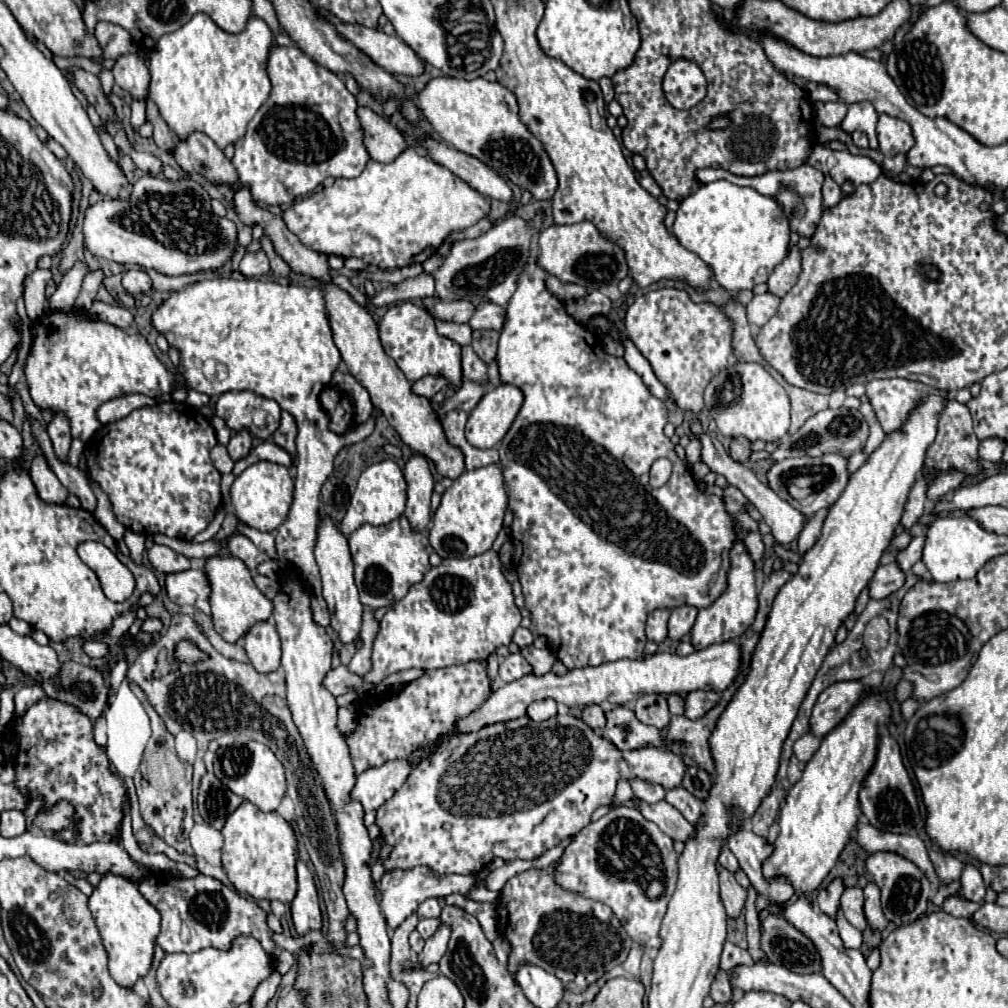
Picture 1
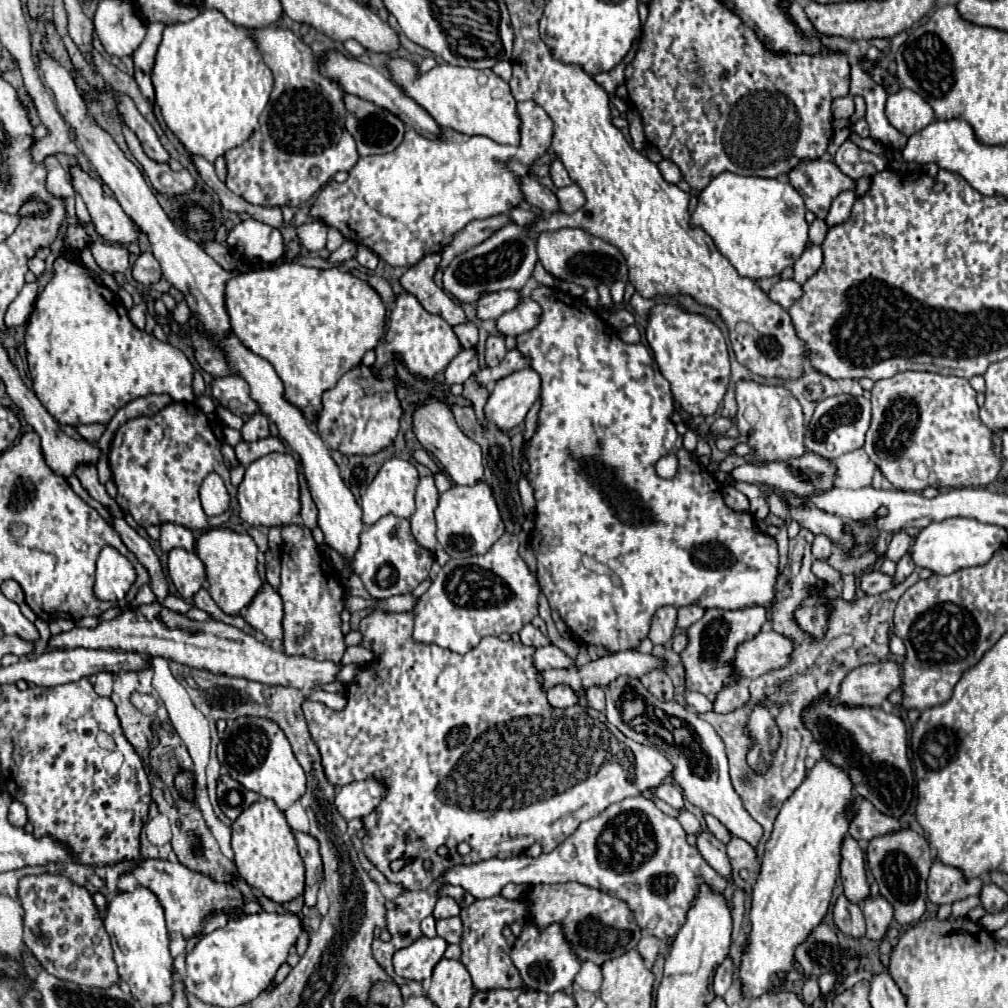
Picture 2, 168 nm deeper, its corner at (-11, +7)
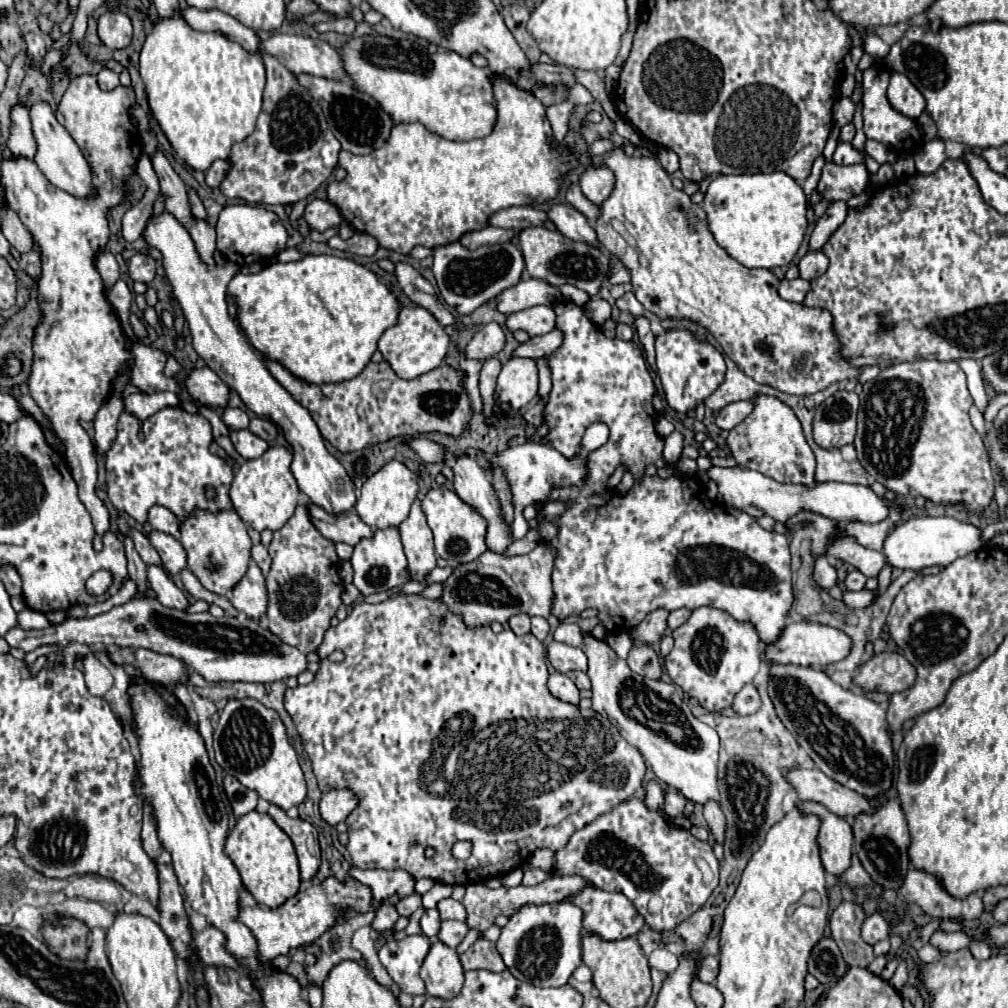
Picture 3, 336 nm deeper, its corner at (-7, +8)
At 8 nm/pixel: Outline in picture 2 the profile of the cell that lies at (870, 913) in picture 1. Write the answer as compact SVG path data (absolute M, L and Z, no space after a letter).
M880 896L876 900L866 900L862 904L862 912L866 918L866 938L884 940L894 914L892 906Z

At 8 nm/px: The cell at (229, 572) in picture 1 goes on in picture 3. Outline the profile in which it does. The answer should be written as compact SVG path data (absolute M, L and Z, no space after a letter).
M196 511L180 525L180 533L180 543L188 553L188 569L198 577L202 587L216 595L228 597L230 591L240 583L240 579L248 571L250 563L252 541L246 533L244 521L238 517L236 511Z

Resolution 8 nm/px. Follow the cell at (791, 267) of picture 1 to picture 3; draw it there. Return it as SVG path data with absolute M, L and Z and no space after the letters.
M808 251L800 259L798 269L800 269L800 277L802 279L812 281L812 279L820 277L822 273L826 273L826 269L828 269L828 257L822 251Z

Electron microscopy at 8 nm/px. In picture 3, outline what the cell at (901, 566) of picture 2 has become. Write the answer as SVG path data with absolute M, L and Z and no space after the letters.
M862 589L862 591L856 591L856 593L852 593L852 591L848 591L848 593L844 593L844 603L848 605L848 607L852 607L852 609L864 609L864 607L868 607L874 599L876 599L876 595L878 595L878 591L874 589L874 591L868 591L868 589Z

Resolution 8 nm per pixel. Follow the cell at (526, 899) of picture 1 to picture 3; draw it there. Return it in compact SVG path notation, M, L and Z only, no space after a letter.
M586 885L580 893L570 895L564 901L570 901L570 903L578 905L584 913L584 919L582 919L584 931L592 933L592 935L598 935L604 941L622 941L626 937L636 935L644 927L644 919L640 917L640 913L636 913L634 905L622 893L608 893L608 891L596 889L592 885Z

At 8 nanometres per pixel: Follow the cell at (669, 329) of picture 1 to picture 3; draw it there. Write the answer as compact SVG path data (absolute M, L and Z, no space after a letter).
M668 329L656 337L656 367L668 405L678 413L688 413L704 403L724 381L726 363L720 351L708 341L698 341L692 331Z

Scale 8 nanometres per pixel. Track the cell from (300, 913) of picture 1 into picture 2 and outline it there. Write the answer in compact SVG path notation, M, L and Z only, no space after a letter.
M294 830L296 842L298 842L298 850L300 856L306 864L306 890L304 890L304 902L306 906L314 906L316 904L316 892L320 888L322 882L322 858L320 858L320 846L316 842L314 836L304 834Z

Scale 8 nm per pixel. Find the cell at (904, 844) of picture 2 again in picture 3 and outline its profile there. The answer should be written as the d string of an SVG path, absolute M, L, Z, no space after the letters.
M888 801L876 809L874 815L860 815L852 823L854 831L854 847L858 853L858 859L862 861L864 869L872 877L876 885L882 889L892 889L900 891L906 873L910 869L910 857L908 857L908 847L910 847L910 833L906 825L904 811L898 801Z

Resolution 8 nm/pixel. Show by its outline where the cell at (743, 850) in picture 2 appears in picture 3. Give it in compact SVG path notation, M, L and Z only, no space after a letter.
M708 801L708 805L704 805L704 819L714 835L714 839L724 845L726 841L726 817L720 809L720 805L716 805L716 801Z

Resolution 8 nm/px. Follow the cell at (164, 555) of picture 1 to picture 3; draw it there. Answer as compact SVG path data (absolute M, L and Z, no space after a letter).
M160 505L152 507L148 513L148 523L152 525L152 529L172 535L174 539L180 539L180 521L166 507L160 507Z

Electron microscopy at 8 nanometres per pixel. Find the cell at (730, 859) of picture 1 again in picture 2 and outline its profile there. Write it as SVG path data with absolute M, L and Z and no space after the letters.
M706 814L704 816L706 818L706 824L708 824L708 828L710 828L710 832L720 840L720 842L728 842L730 840L730 832L726 830L726 826L720 822L720 820L716 820L714 816L710 816L710 814Z

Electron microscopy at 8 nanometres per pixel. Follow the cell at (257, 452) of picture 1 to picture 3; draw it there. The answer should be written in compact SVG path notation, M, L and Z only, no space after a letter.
M248 429L230 431L230 439L232 439L234 449L242 455L242 459L256 459L268 449L268 443L256 435L252 435Z

